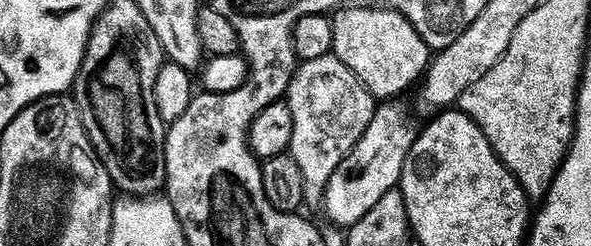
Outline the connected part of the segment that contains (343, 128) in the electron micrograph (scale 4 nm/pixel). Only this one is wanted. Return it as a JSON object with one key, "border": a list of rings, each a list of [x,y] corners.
{"border":[[[331,54],[324,58],[308,60],[297,65],[290,84],[288,103],[295,130],[288,154],[300,168],[304,182],[306,204],[321,205],[326,187],[336,170],[346,160],[348,149],[354,148],[368,130],[376,111],[376,97]]]}

